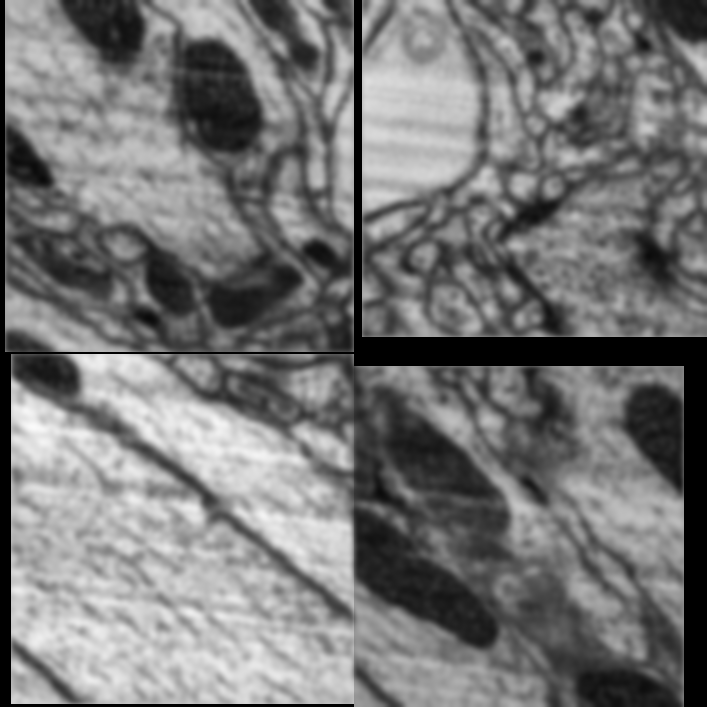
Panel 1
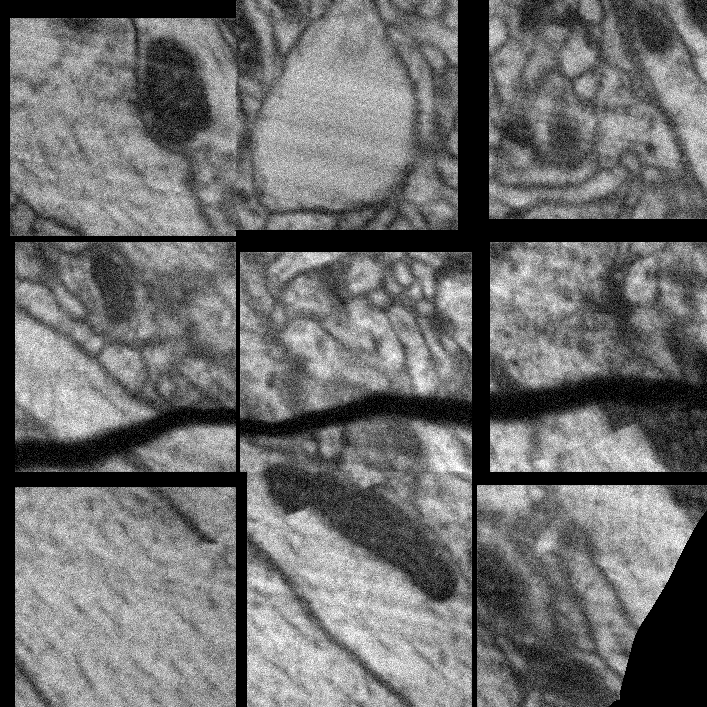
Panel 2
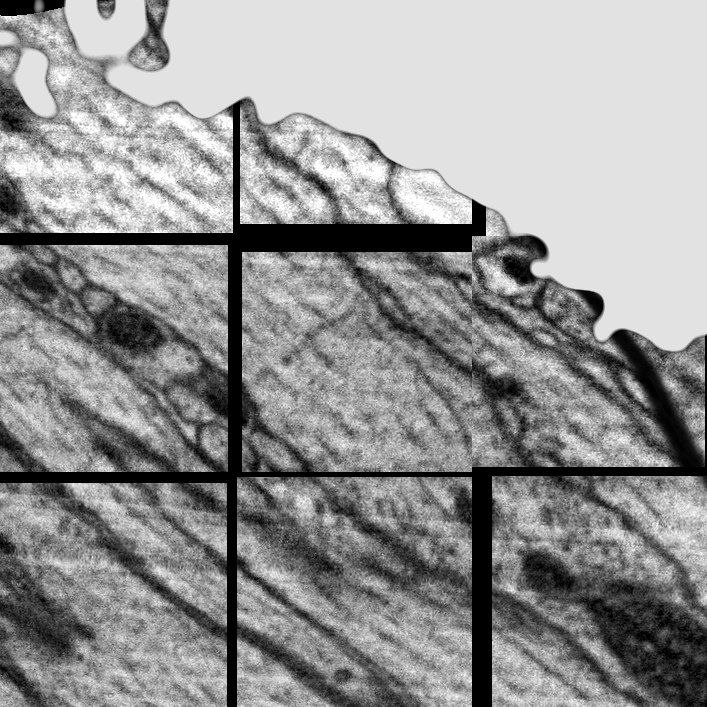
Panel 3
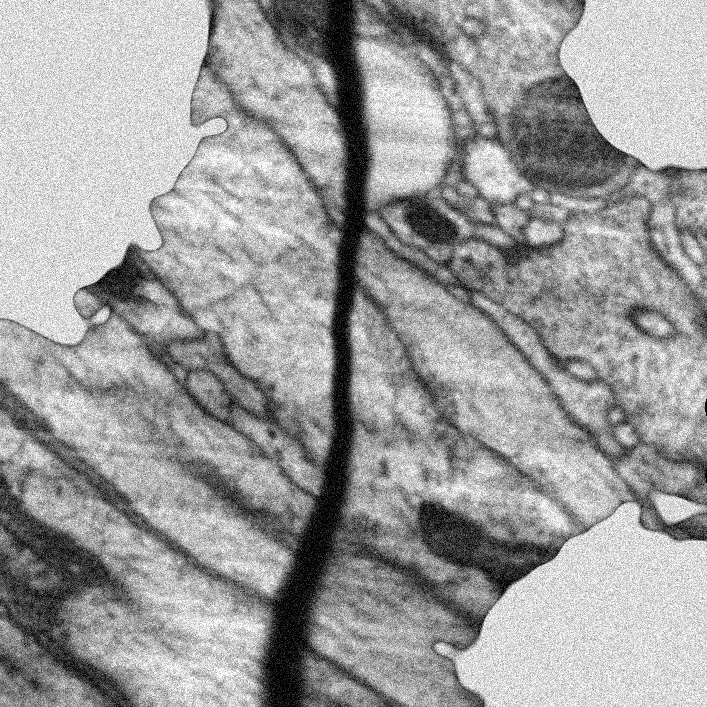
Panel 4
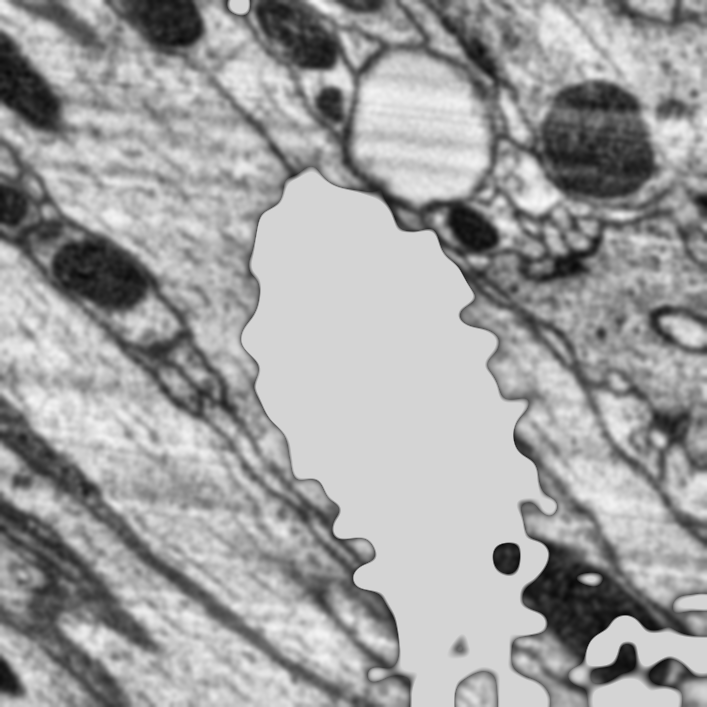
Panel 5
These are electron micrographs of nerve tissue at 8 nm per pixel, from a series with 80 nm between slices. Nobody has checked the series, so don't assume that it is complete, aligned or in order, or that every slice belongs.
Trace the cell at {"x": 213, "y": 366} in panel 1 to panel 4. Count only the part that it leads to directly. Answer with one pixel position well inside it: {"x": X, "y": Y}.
{"x": 204, "y": 385}

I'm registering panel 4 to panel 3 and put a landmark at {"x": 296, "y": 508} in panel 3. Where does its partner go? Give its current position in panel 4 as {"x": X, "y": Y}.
{"x": 282, "y": 458}

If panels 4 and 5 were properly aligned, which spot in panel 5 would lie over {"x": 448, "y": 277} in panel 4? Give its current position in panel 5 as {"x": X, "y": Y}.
{"x": 484, "y": 285}

